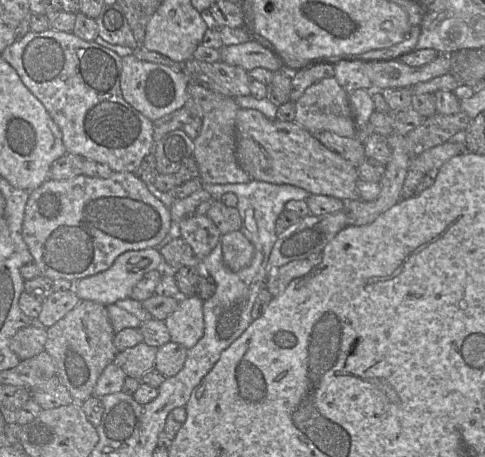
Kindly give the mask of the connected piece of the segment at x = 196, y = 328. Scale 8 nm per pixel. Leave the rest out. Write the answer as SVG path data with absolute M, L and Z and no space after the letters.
M196 295L180 297L180 302L165 320L170 333L170 341L190 349L204 333L203 300Z

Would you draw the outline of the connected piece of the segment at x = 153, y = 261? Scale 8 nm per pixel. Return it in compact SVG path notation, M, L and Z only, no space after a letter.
M154 248L130 250L119 255L107 270L71 282L73 283L73 291L80 300L91 300L108 306L118 300L128 298L137 282L152 270L163 270L163 258L160 251Z

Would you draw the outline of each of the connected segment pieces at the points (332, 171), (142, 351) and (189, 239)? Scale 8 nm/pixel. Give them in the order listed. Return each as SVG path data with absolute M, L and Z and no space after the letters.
M240 108L236 114L236 159L253 180L289 184L313 195L327 195L344 201L360 199L357 167L325 147L315 134L294 121L269 119L258 110Z
M142 342L132 348L119 351L113 363L122 369L127 377L140 379L155 367L157 349Z
M188 215L175 225L176 235L183 238L201 259L220 241L221 233L206 215Z

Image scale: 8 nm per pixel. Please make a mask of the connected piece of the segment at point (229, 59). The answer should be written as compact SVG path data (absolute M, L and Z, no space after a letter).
M255 41L223 46L220 49L220 57L220 61L231 66L239 66L247 72L254 68L265 68L272 72L283 69L288 72L283 60L273 49Z

